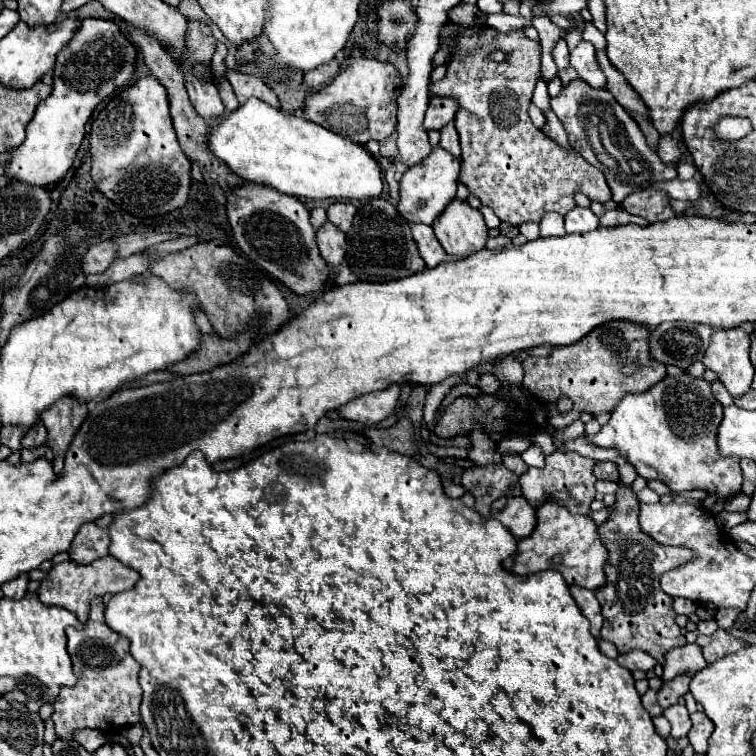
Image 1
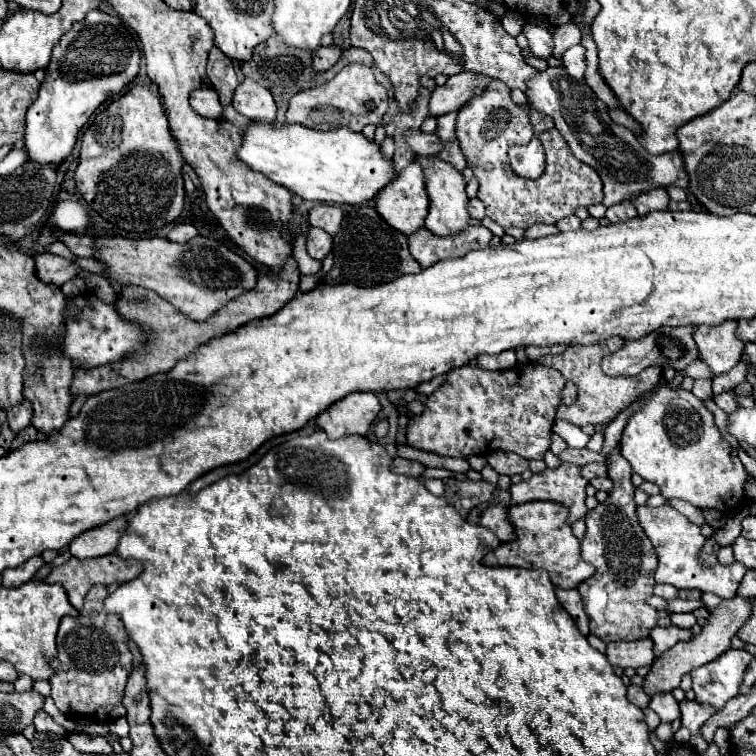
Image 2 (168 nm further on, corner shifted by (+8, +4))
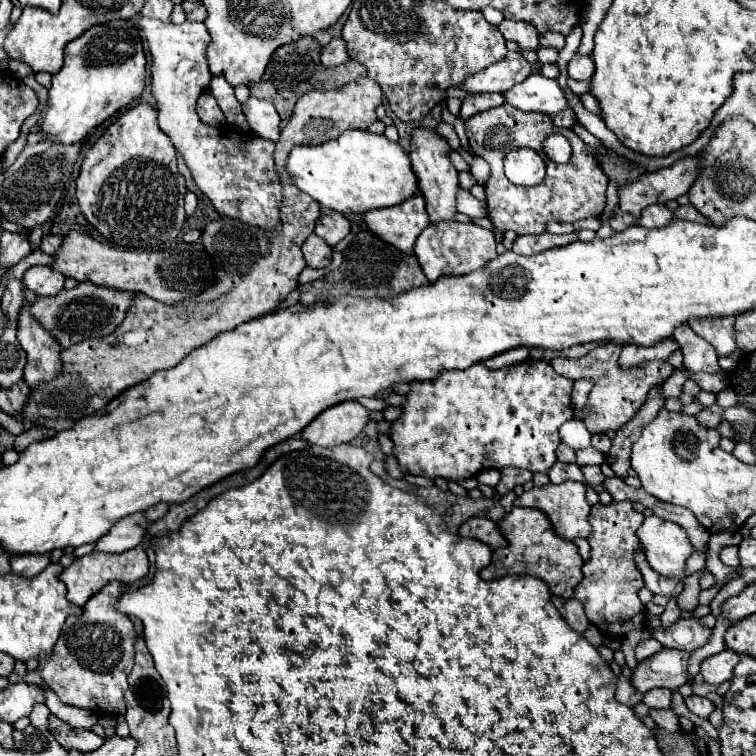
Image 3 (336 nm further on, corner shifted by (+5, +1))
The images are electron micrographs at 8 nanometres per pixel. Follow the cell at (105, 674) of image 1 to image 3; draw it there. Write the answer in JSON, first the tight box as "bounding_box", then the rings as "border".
{"bounding_box":[39,581,137,715],"border":[[[111,581],[87,601],[81,617],[69,617],[63,625],[59,641],[53,647],[53,653],[39,661],[39,675],[65,705],[109,715],[125,713],[123,695],[129,687],[127,675],[133,669],[137,635],[131,619],[115,611],[119,585],[119,581]]]}

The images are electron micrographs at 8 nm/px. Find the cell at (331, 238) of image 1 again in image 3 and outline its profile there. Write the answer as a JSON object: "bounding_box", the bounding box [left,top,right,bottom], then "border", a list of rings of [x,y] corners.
{"bounding_box":[303,233,331,269],"border":[[[313,233],[303,243],[303,255],[309,267],[321,269],[321,267],[327,267],[331,261],[331,247],[319,235]]]}

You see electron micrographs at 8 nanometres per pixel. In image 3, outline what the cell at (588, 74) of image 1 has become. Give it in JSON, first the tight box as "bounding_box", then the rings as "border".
{"bounding_box":[567,55,595,81],"border":[[[575,55],[575,57],[569,61],[567,71],[569,71],[569,77],[571,77],[571,79],[575,79],[575,81],[585,81],[585,79],[591,79],[591,77],[593,77],[595,63],[593,63],[591,57]]]}

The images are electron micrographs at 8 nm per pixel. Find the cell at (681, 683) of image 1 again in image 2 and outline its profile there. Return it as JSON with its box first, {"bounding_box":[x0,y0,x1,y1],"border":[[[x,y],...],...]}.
{"bounding_box":[644,596,752,696],"border":[[[734,596],[734,598],[728,598],[728,600],[722,600],[716,608],[710,610],[710,616],[708,616],[708,622],[702,626],[702,632],[692,636],[690,640],[686,642],[678,642],[676,646],[672,646],[670,650],[666,650],[662,656],[658,656],[652,666],[650,666],[650,672],[644,676],[644,692],[648,696],[652,694],[658,694],[658,692],[672,692],[674,688],[680,686],[680,680],[686,672],[692,672],[708,662],[712,662],[714,658],[718,658],[720,654],[724,654],[726,650],[730,650],[730,640],[732,636],[748,622],[752,614],[752,598],[742,598],[742,596]]]}

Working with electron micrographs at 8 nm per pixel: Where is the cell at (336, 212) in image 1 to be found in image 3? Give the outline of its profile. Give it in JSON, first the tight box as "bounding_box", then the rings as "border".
{"bounding_box":[315,213,351,247],"border":[[[323,213],[319,219],[317,219],[317,225],[315,225],[315,233],[325,239],[331,247],[335,247],[341,239],[345,239],[351,231],[351,223],[341,215],[341,213]]]}

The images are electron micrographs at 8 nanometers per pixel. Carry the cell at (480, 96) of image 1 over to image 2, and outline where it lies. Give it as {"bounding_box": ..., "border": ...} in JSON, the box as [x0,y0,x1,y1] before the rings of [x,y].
{"bounding_box":[456,80,604,230],"border":[[[492,80],[482,96],[458,110],[456,138],[468,164],[474,168],[474,176],[480,182],[478,198],[486,206],[486,216],[502,228],[516,226],[526,230],[532,224],[556,224],[558,220],[572,216],[576,208],[600,204],[604,198],[600,176],[590,166],[584,166],[584,162],[572,158],[568,144],[556,128],[538,134],[538,140],[546,150],[544,174],[538,180],[526,180],[512,172],[508,148],[528,144],[534,138],[534,130],[530,124],[530,108],[526,104],[514,104],[510,98],[510,88],[500,80]]]}

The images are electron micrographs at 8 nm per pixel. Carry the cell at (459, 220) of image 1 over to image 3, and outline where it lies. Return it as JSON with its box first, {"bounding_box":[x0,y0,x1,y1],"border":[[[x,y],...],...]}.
{"bounding_box":[411,127,461,223],"border":[[[419,127],[413,131],[413,137],[411,137],[411,167],[413,167],[413,173],[417,177],[417,185],[419,185],[419,191],[421,195],[425,197],[425,203],[427,203],[427,213],[429,213],[429,219],[431,223],[439,223],[439,221],[451,221],[455,219],[455,213],[457,213],[457,191],[461,189],[459,187],[459,177],[457,177],[457,169],[451,165],[451,161],[447,159],[447,151],[449,151],[449,145],[443,137],[439,137],[435,133],[435,129],[425,129],[425,127]]]}

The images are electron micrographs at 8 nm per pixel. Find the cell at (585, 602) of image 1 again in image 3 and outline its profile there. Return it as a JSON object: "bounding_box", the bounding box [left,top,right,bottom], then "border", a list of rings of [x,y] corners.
{"bounding_box":[553,597,589,633],"border":[[[553,597],[553,605],[557,607],[557,611],[563,615],[563,619],[579,633],[583,633],[587,627],[589,627],[589,621],[585,617],[585,611],[583,611],[583,605],[575,599],[567,599],[563,601],[561,597]]]}

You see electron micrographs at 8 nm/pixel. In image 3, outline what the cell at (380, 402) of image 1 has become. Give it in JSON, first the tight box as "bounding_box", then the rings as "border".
{"bounding_box":[301,401,369,447],"border":[[[345,401],[327,411],[323,411],[307,429],[303,429],[301,437],[309,443],[321,447],[335,447],[339,443],[353,441],[363,427],[369,423],[369,409],[359,401]]]}

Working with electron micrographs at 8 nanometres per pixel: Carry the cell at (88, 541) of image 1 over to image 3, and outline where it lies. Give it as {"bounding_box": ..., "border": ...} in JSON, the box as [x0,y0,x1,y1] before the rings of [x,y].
{"bounding_box":[95,513,147,553],"border":[[[135,513],[135,515],[127,515],[121,521],[117,521],[107,535],[103,535],[97,543],[95,543],[95,551],[99,553],[123,553],[129,551],[133,547],[137,547],[145,533],[147,533],[147,519],[143,513]]]}

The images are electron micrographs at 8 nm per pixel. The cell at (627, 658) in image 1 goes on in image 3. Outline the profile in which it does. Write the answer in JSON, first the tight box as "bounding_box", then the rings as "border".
{"bounding_box":[635,637,663,661],"border":[[[649,637],[649,639],[639,641],[639,645],[635,647],[635,657],[637,657],[637,661],[643,661],[645,657],[651,657],[651,655],[655,655],[655,653],[661,651],[661,649],[663,649],[661,643]]]}

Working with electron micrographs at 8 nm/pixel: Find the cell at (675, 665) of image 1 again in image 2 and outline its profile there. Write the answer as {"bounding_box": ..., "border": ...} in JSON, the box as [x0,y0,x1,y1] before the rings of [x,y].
{"bounding_box":[650,626,692,656],"border":[[[656,626],[652,632],[650,632],[650,638],[654,640],[654,654],[660,656],[664,654],[672,644],[680,642],[680,640],[688,640],[692,638],[692,630],[690,628],[678,628],[678,626],[668,626],[668,628],[662,628],[662,626]]]}

